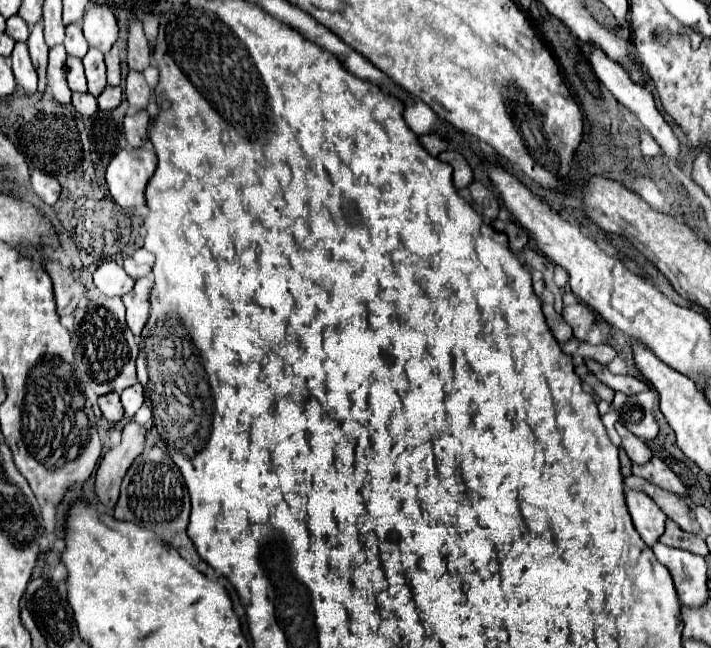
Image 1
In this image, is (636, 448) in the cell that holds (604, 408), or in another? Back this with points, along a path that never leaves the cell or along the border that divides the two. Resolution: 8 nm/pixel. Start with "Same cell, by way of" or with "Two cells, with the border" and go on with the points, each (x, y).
Two cells, with the border (619, 422), (616, 423), (615, 427), (616, 431), (618, 432), (619, 439), (622, 440), (621, 449)

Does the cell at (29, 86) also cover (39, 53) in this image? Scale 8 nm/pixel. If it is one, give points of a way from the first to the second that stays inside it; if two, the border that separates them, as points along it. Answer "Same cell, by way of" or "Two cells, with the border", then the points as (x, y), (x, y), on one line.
Two cells, with the border (26, 42), (29, 47), (29, 54), (32, 63), (36, 68), (36, 73), (38, 76), (37, 92)

